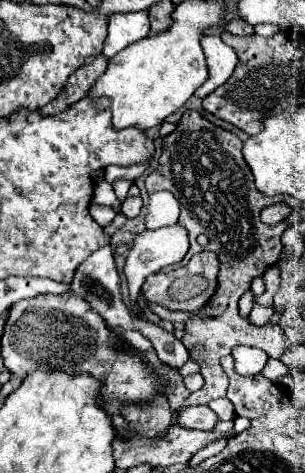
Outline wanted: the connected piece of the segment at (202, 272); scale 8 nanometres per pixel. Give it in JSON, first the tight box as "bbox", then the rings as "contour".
{"bbox":[143,251,219,311],"contour":[[[201,251],[197,255],[193,255],[189,259],[187,265],[171,271],[171,273],[153,273],[145,279],[143,283],[143,295],[147,297],[147,301],[157,303],[161,307],[167,307],[171,311],[197,311],[205,305],[209,305],[207,301],[213,299],[213,293],[219,285],[219,257],[217,253],[209,253],[209,251]]]}

